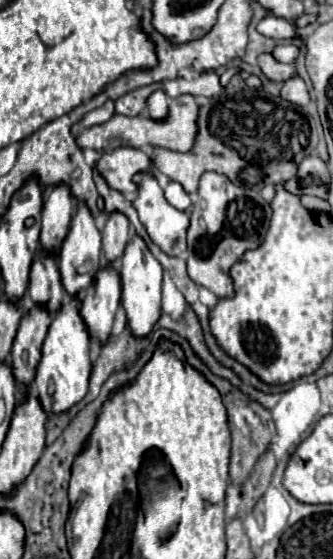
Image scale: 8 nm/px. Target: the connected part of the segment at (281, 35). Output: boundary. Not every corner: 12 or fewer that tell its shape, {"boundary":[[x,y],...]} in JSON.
{"boundary":[[267,16],[257,31],[273,39],[291,36],[290,23]]}

